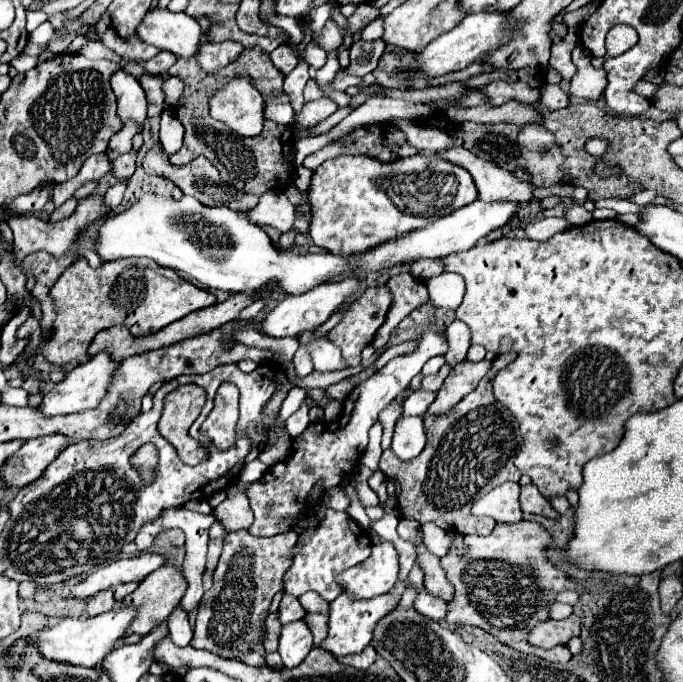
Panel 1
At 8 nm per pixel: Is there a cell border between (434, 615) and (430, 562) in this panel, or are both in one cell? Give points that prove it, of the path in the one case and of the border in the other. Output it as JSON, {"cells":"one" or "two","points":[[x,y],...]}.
{"cells":"two","points":[[423,587],[428,594],[440,597],[448,604]]}

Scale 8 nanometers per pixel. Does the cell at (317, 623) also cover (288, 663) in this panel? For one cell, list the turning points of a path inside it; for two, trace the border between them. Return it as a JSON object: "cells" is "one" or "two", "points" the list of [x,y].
{"cells":"two","points":[[304,619],[308,627],[310,628],[312,635],[314,636],[314,647]]}

